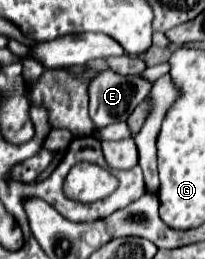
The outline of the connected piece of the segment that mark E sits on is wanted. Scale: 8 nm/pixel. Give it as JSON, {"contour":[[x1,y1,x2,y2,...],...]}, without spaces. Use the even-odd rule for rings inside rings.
{"contour":[[112,70,94,74,88,84,90,118,96,128,128,120,130,112,146,98,150,82,140,76,120,76]]}

